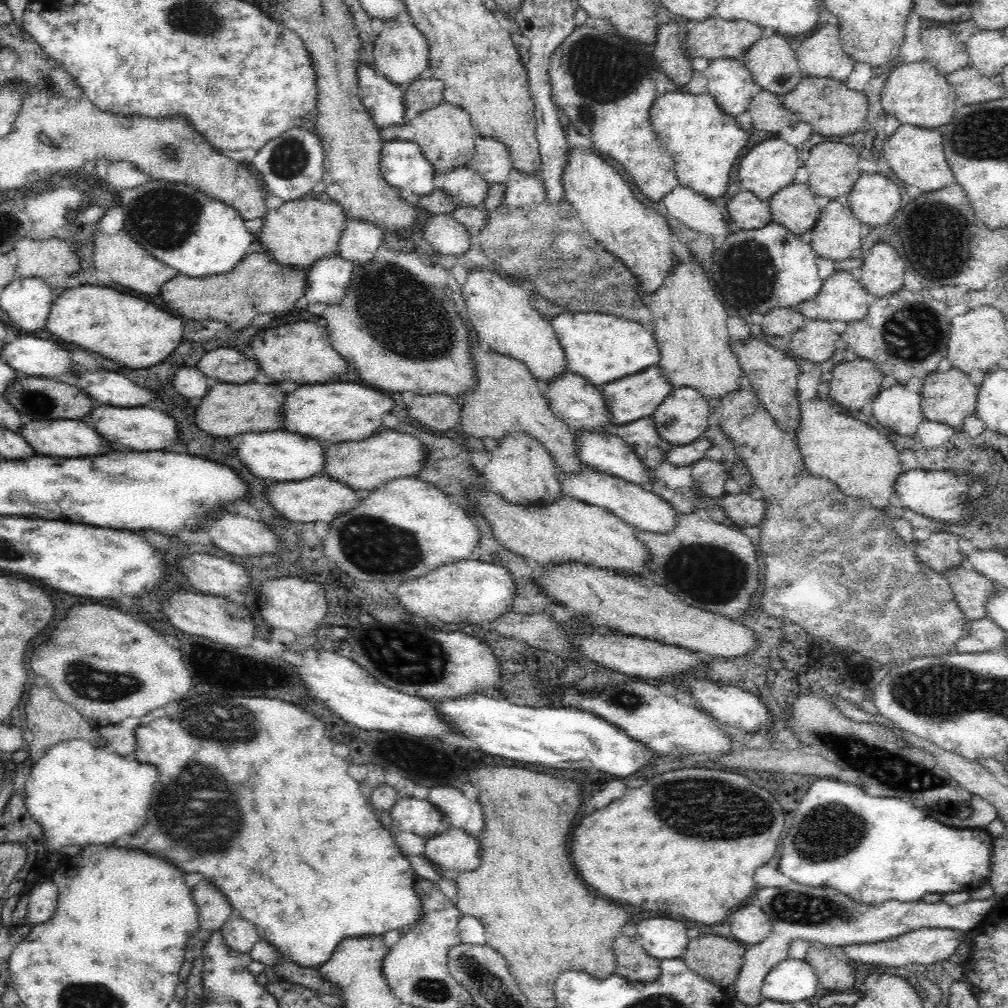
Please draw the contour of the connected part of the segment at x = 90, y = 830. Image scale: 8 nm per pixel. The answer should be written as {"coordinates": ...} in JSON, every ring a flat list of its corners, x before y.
{"coordinates":[[72,739,52,745,44,758,33,765,34,770,23,786,25,807,40,822,48,852,74,844,110,845,142,824,158,772,152,764,128,762,118,754,110,744,98,747,85,740]]}

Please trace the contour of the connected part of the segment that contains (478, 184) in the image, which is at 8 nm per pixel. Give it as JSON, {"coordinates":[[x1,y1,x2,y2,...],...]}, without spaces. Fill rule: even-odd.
{"coordinates":[[468,166,443,175,441,189,456,207,479,207,486,201,489,183]]}

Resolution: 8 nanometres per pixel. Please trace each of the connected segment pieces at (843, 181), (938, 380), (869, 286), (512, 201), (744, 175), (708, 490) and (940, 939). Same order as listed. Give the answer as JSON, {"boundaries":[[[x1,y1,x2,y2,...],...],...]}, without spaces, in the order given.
{"boundaries":[[[825,141,814,145,804,166,815,197,838,200,848,196,861,173,858,156,855,147,846,143]],[[951,368,945,372,932,372,922,380,921,410,925,420,938,421,952,428,960,428,968,416,973,416,977,408,978,388,972,382,968,374,961,370]],[[875,244,869,251,863,258,860,279,867,294,882,297,902,289,906,266,896,250,888,244]],[[516,169,508,175,505,182,504,203,512,207,522,205,536,206,545,204,546,191,540,174,525,175]],[[768,138,754,145,742,158,739,165,739,180,742,186,752,192,762,201,768,201,782,188,793,183,794,175,798,170,798,155,796,147,788,144,788,141,778,138]],[[700,460,692,465,692,477,696,481,695,492,700,496,708,496,717,499,727,494,724,482,728,480,729,471,725,470,721,462,712,460]],[[918,928,898,936,897,938,878,942,877,944,862,944,846,947,834,947,846,953,851,960,862,962,862,964,884,964,884,966,908,966,908,964,934,964,935,962,946,961,954,954,965,938,963,933,958,933,948,928]]]}

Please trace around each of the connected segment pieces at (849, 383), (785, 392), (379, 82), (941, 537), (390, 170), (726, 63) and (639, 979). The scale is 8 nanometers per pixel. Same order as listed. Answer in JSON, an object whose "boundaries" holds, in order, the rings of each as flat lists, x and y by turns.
{"boundaries":[[[856,357,831,368,830,398,838,405,860,411,871,404,882,388,883,373,871,360]],[[750,336,739,345,730,340,730,345,739,361,740,368,743,369,744,377,750,381,753,392,757,394,757,398,776,425,788,434,798,431,802,422,802,410,800,410,798,389,796,389,796,382,798,382,796,362,788,358,784,351,756,337]],[[360,62,359,92,362,104,378,128,402,125,405,104,400,86,382,77,376,70]],[[948,532,930,534,927,540,914,542,914,553,918,560,933,568,937,573,948,568,965,566,964,553,958,547,958,536]],[[413,140,384,141,379,167,387,183,399,190,408,188,418,196,426,196,436,189,435,169]],[[717,58,705,70,708,90,724,113,736,117,748,110,752,97,760,90,743,62]],[[618,936,613,947,615,973,633,983,650,983,662,975,659,961,651,957,636,938]]]}

